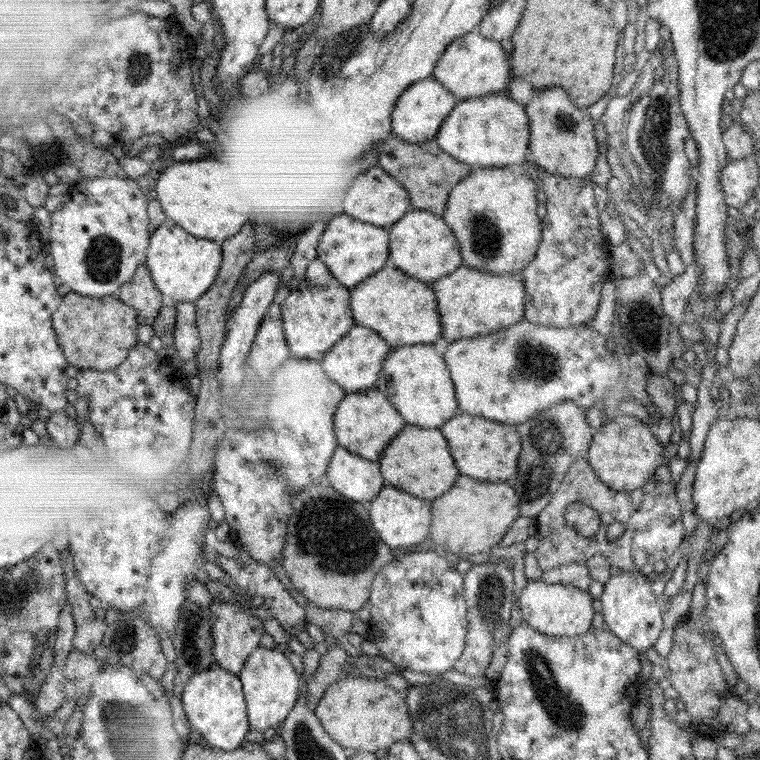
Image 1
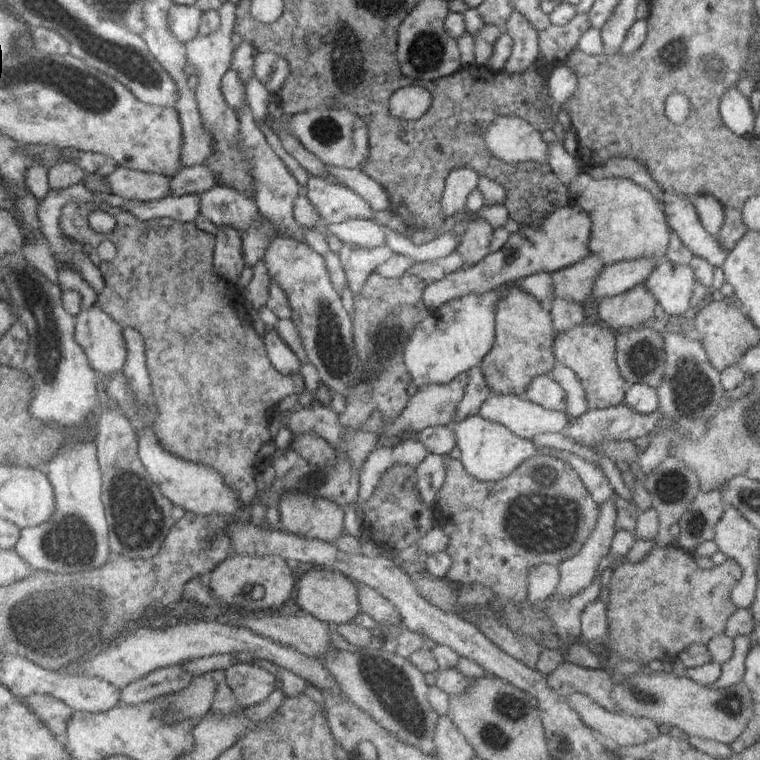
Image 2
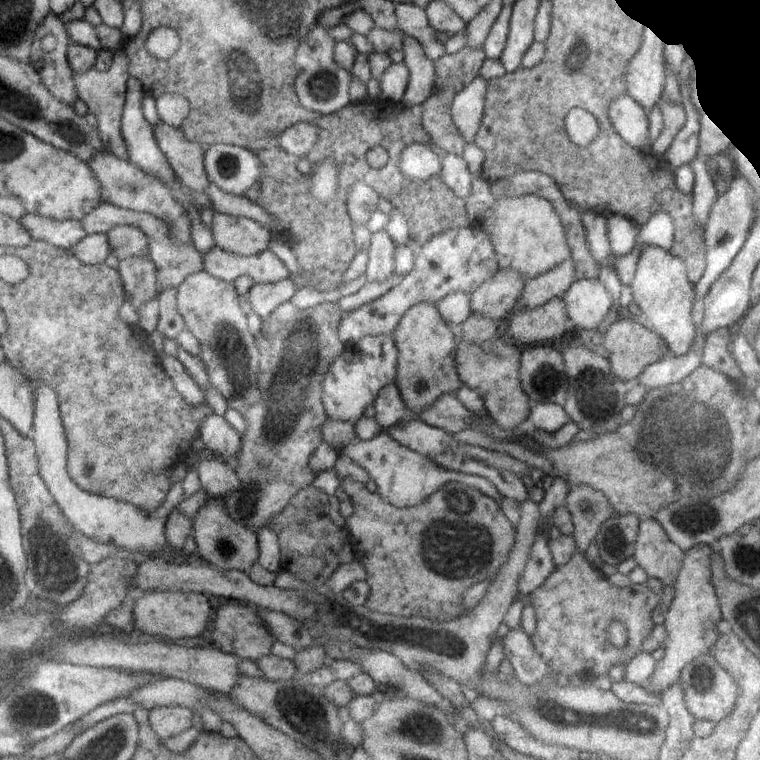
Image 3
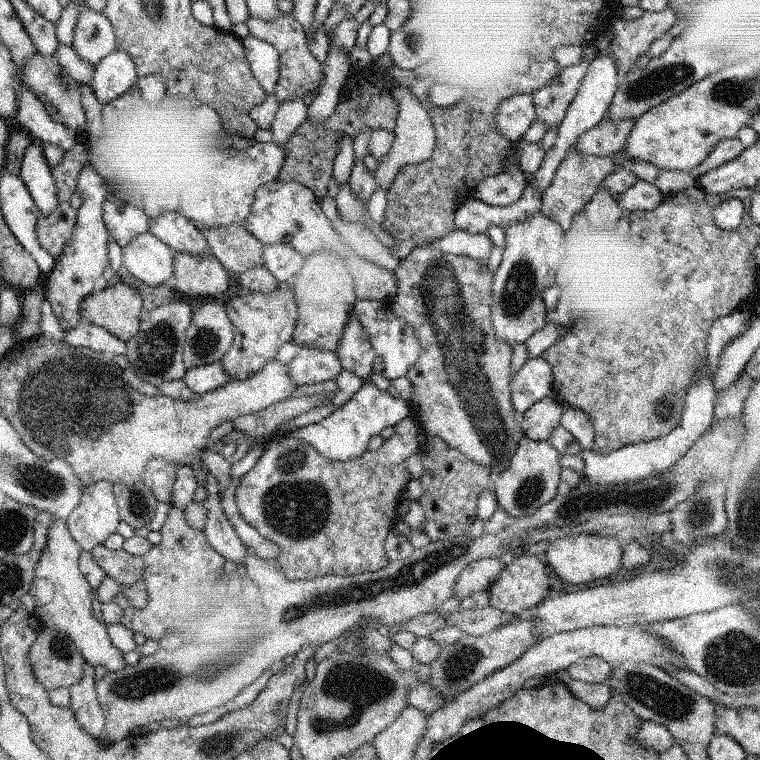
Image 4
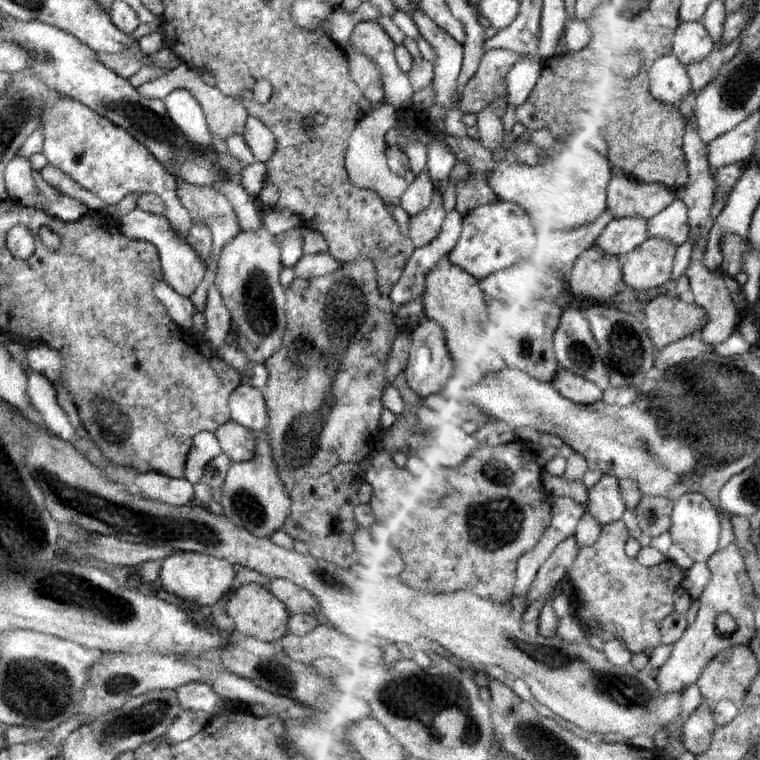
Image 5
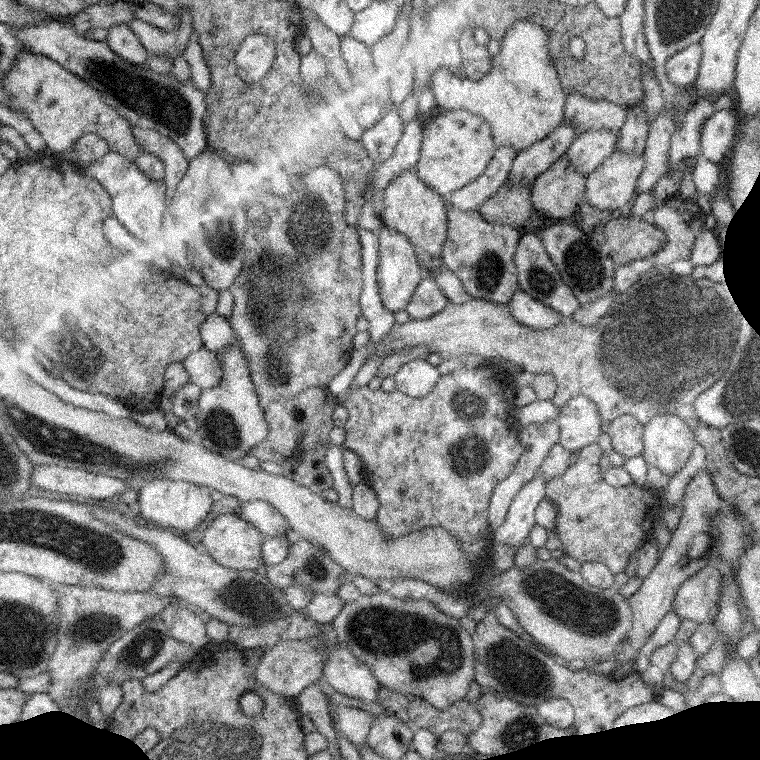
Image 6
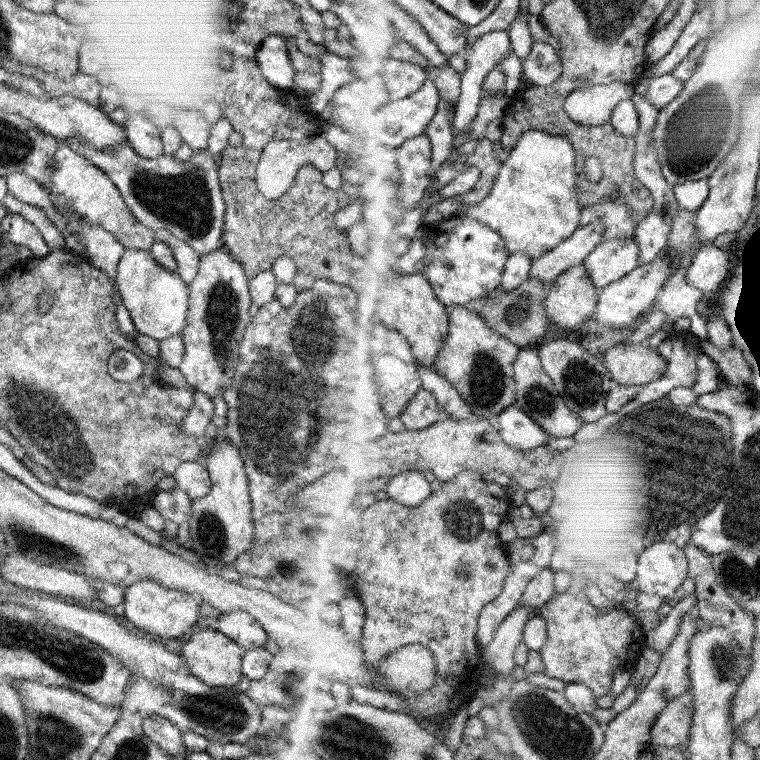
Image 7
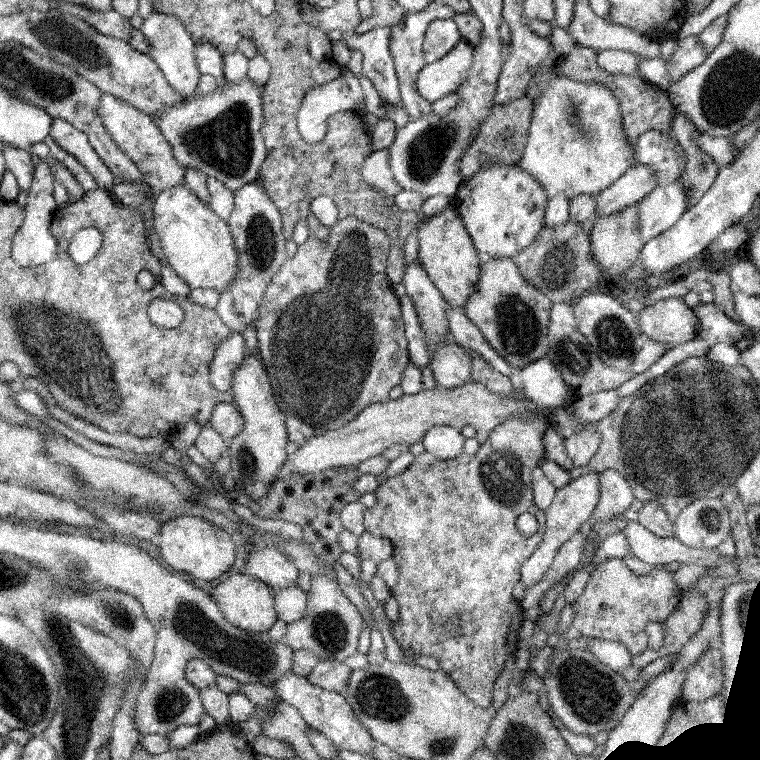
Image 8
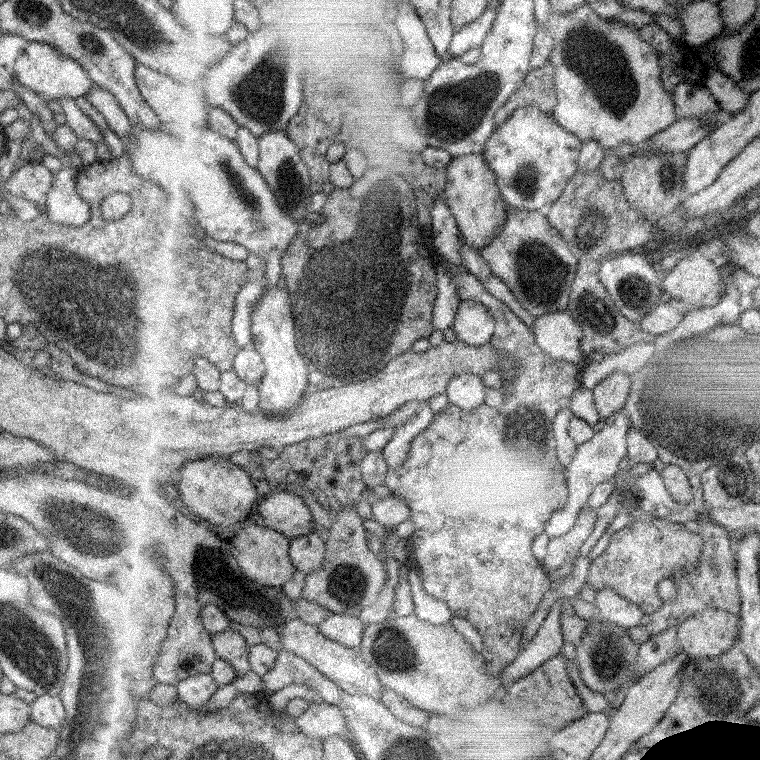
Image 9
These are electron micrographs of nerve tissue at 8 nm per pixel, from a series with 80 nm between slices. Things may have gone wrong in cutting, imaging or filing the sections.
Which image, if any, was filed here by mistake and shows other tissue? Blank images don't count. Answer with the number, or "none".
1

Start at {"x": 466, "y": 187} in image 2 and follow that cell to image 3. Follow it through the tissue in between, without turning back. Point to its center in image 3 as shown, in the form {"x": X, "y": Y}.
{"x": 362, "y": 201}

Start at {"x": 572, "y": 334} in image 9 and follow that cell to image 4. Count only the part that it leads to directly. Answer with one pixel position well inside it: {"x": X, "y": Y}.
{"x": 201, "y": 380}

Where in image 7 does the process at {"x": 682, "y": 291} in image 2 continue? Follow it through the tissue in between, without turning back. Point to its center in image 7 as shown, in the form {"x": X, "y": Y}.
{"x": 618, "y": 305}

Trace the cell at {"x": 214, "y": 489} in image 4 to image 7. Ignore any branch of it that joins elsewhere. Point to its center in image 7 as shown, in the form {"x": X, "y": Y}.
{"x": 501, "y": 653}

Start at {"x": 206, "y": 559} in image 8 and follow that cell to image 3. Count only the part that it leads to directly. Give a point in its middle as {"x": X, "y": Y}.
{"x": 174, "y": 614}

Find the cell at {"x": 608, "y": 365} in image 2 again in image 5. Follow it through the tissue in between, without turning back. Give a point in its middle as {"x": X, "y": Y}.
{"x": 521, "y": 330}

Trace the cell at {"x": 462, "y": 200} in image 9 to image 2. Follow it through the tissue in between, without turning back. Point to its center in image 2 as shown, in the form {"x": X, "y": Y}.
{"x": 524, "y": 345}

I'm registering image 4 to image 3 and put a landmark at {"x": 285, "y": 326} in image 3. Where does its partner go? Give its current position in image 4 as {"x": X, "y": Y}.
{"x": 459, "y": 280}

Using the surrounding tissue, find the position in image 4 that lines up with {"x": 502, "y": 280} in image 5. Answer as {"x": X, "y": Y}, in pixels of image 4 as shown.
{"x": 282, "y": 254}

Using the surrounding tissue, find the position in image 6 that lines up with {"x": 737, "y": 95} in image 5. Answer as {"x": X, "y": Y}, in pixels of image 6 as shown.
{"x": 685, "y": 14}

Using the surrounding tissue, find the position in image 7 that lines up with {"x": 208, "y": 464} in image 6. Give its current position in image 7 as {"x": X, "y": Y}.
{"x": 196, "y": 579}

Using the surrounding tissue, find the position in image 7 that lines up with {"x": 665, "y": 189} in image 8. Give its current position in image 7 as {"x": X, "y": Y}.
{"x": 630, "y": 230}

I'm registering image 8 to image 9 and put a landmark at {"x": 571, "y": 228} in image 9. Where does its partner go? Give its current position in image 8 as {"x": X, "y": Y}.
{"x": 544, "y": 268}

